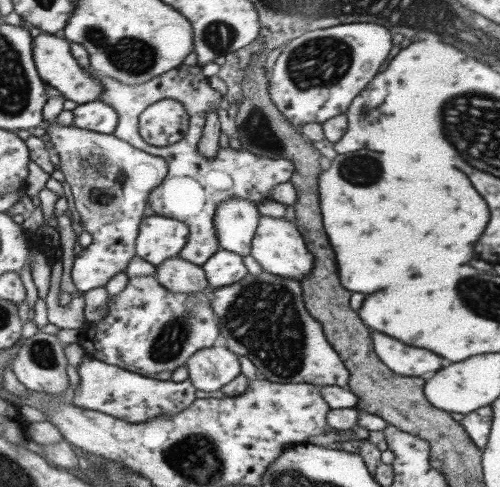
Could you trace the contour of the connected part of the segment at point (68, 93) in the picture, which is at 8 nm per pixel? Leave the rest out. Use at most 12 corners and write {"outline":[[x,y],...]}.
{"outline":[[63,35],[33,38],[41,80],[78,104],[103,85],[81,67]]}

